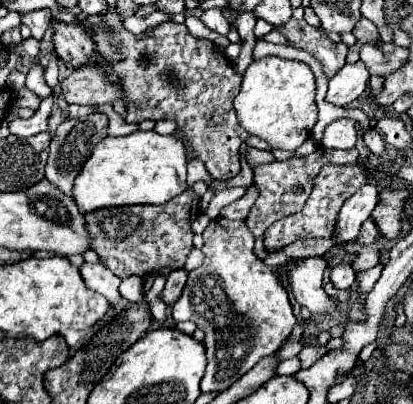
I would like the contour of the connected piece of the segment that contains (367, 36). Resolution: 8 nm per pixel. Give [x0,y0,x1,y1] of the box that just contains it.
[352,18,396,54]

